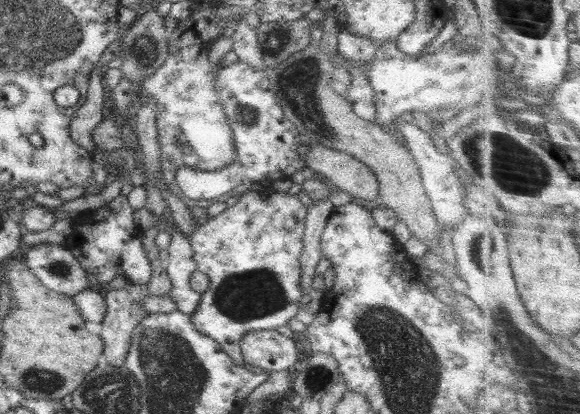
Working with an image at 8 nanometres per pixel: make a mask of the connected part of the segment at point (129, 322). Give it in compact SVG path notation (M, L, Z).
M129 284L123 289L117 291L108 287L105 302L107 303L107 310L102 321L97 324L89 324L88 329L102 338L103 349L103 361L114 366L123 366L125 364L125 357L130 347L130 341L132 341L132 332L134 331L136 324L140 323L140 320L147 316L149 311L143 309L141 301L150 296L148 287L145 284Z

